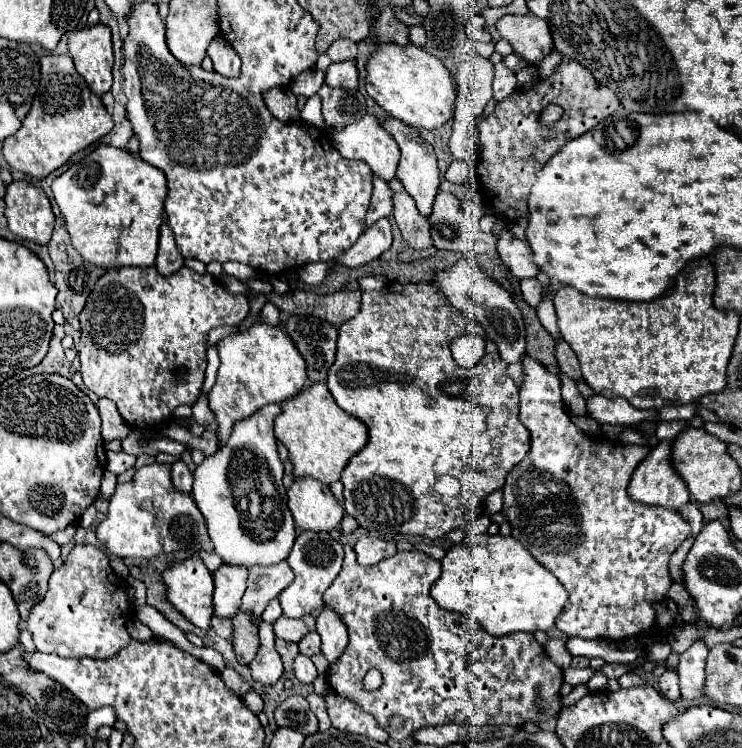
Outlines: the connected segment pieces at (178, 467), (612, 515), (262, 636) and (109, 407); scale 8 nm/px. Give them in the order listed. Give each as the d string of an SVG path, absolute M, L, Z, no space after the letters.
M184 461L172 463L170 477L172 477L172 483L176 485L176 489L180 489L182 493L190 493L192 491L192 473L188 471Z
M524 357L524 381L520 385L520 421L528 427L530 437L532 437L532 445L530 445L530 453L508 473L506 477L506 485L504 485L504 507L502 513L508 517L510 525L512 525L512 537L516 537L528 551L530 555L544 565L568 591L568 603L564 605L564 609L560 611L560 615L556 617L556 627L568 635L568 637L582 637L582 639L608 639L608 641L624 641L628 637L634 635L648 635L654 633L658 627L656 621L656 609L654 603L660 603L666 595L668 589L672 587L672 577L668 571L668 563L670 563L670 555L678 549L678 545L682 545L686 541L686 537L690 535L690 523L680 515L680 513L672 513L672 509L648 509L648 505L636 505L636 501L628 501L628 481L632 477L632 471L638 467L638 463L650 453L648 447L644 445L630 445L630 443L620 443L620 441L608 441L608 439L594 439L588 437L586 433L582 433L572 421L570 415L564 409L562 397L560 397L560 379L552 373L548 373L536 359L532 357Z
M261 621L258 625L258 639L260 639L260 647L256 651L256 657L248 665L252 679L262 685L274 685L284 669L280 655L275 649L276 635L273 624Z
M102 397L98 401L98 411L100 411L100 417L102 417L102 439L104 441L124 439L130 433L130 425L122 419L114 401Z

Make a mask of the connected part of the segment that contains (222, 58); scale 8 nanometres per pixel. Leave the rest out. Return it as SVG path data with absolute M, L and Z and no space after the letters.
M216 36L210 43L207 55L214 63L214 71L224 77L238 77L240 75L240 57L236 51L221 36Z

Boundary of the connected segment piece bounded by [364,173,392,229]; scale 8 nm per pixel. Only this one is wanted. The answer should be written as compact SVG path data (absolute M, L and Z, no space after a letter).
M372 173L372 197L370 197L368 213L366 213L366 219L364 219L364 229L374 225L380 217L392 215L392 195L390 193L392 191L388 189L388 185Z

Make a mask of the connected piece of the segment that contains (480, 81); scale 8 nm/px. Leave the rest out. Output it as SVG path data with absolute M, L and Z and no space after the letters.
M474 57L468 63L460 63L458 65L458 73L456 73L456 83L458 83L458 97L456 97L456 109L454 109L454 125L452 125L452 135L448 141L448 149L452 153L454 159L468 159L470 157L470 149L472 143L478 135L478 127L476 127L476 117L482 115L484 107L488 105L488 101L492 99L492 79L494 79L494 65L490 59L484 57Z

